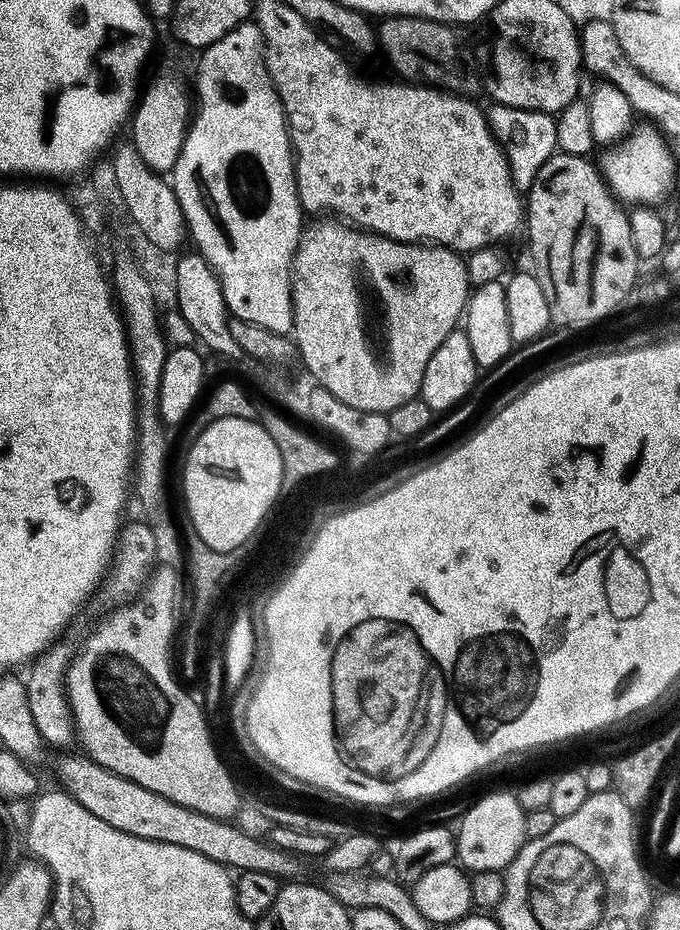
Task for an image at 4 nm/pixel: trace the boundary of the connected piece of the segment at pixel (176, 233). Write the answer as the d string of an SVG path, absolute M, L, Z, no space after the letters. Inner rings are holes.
M130 142L115 145L116 153L110 157L110 163L114 170L116 185L120 191L120 200L126 206L130 218L138 226L141 237L149 240L156 248L164 252L172 252L186 244L186 225L182 206L178 202L176 192L171 183L163 175L150 170L146 162L142 162L142 154Z

